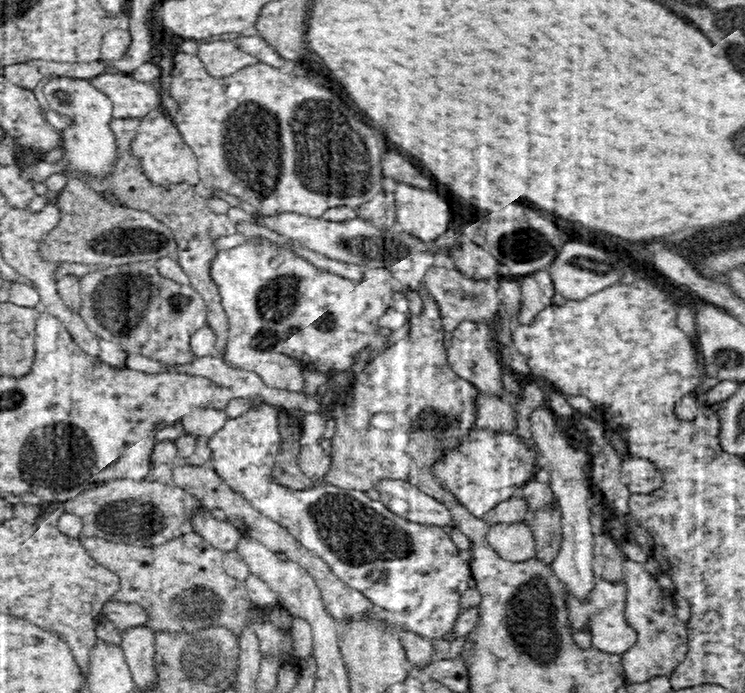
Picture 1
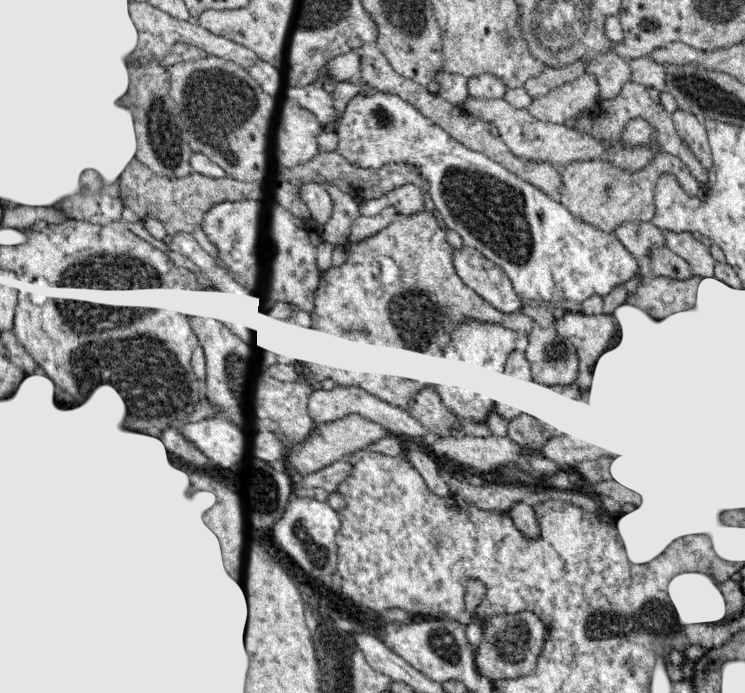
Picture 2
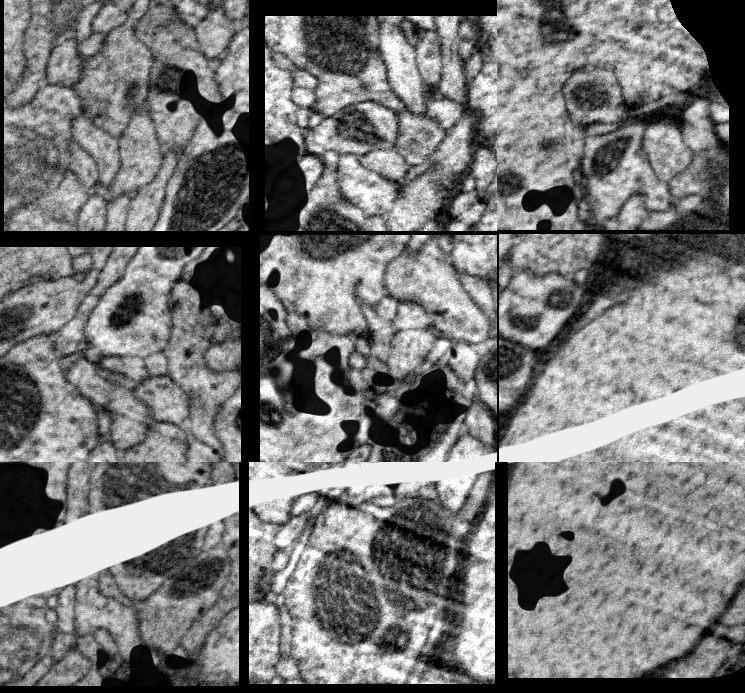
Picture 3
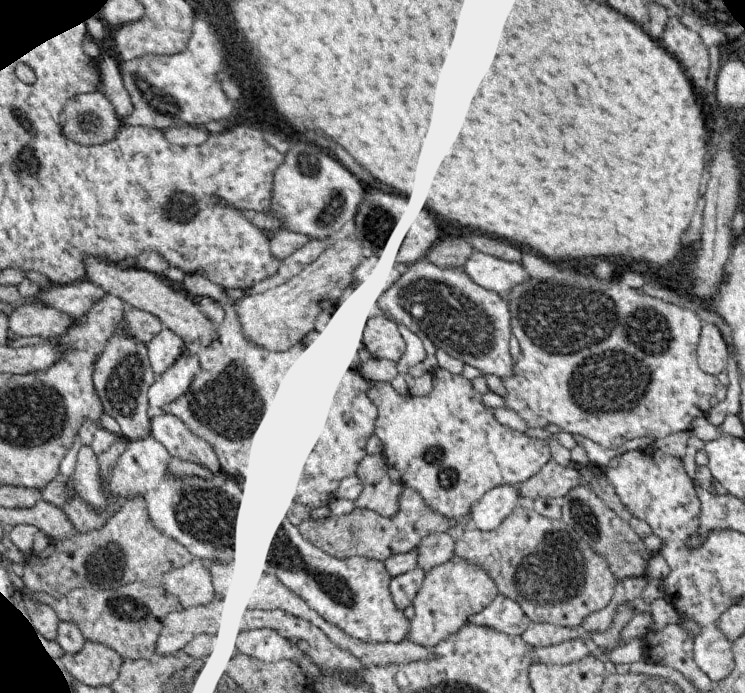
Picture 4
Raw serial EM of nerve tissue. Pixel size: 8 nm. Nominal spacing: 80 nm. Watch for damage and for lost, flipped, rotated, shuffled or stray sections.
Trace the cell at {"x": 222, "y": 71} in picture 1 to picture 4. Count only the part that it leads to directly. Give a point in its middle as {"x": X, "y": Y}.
{"x": 711, "y": 357}

